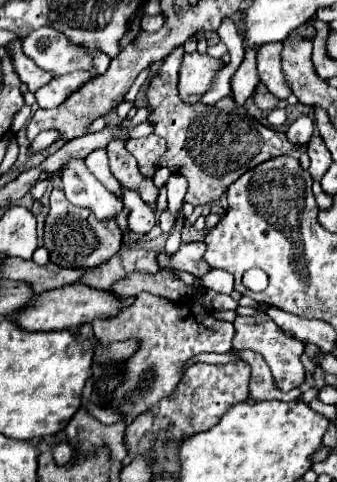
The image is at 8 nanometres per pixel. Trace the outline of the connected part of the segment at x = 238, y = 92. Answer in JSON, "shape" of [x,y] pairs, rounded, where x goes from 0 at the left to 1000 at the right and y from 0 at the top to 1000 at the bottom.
{"shape":[[[730,102],[718,135],[688,160],[688,201],[700,218],[724,218],[724,210],[742,205],[766,172],[772,172],[772,160],[760,151],[760,106]]]}

